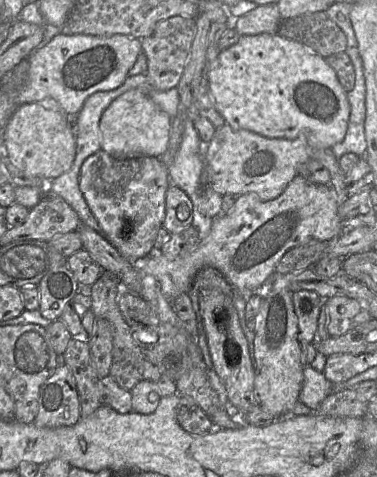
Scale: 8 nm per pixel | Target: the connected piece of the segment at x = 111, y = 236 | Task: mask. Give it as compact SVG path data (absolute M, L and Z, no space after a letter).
M99 150L94 154L90 155L88 158L86 158L80 168L79 189L91 213L98 222L98 225L100 227L100 233L106 238L106 240L113 247L116 248L116 250L119 252L119 254L122 257L124 257L130 262L134 262L140 258L146 257L147 255L155 251L159 251L159 250L154 250L153 243L156 236L156 232L160 227L162 227L162 223L165 218L165 198L168 187L169 187L168 168L156 157L141 156L130 159L115 159L110 155L108 155L106 152Z

